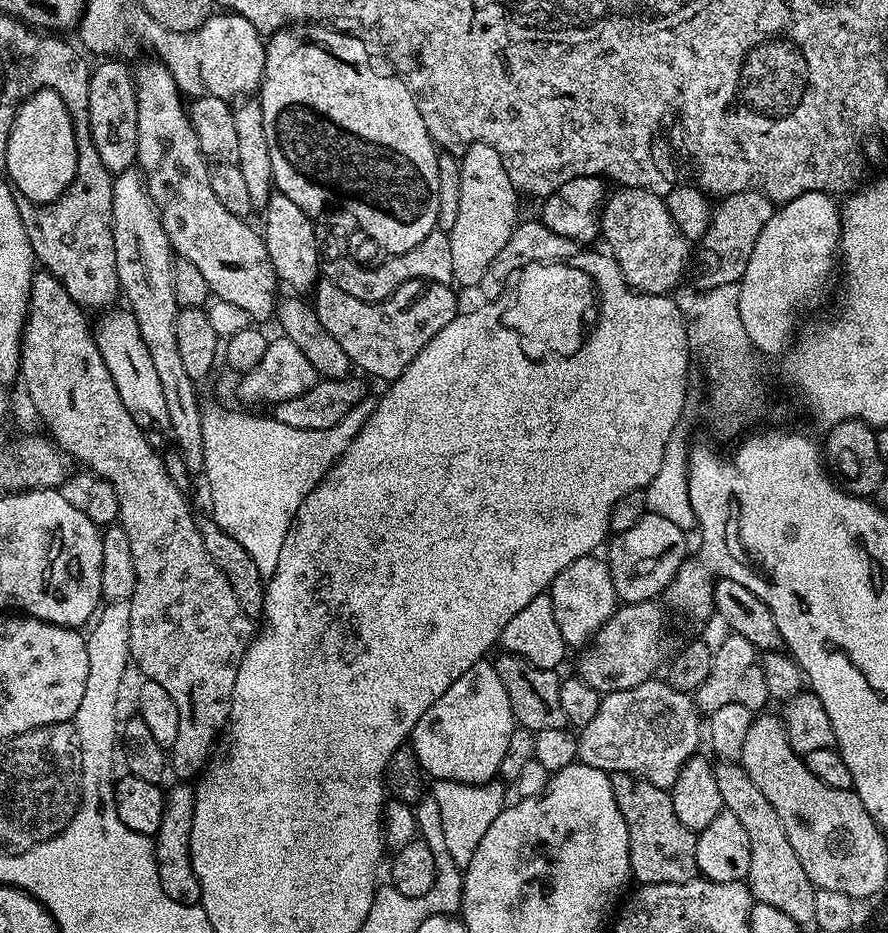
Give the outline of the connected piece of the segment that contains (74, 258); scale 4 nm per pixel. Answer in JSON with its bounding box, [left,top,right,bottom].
[18,178,116,280]

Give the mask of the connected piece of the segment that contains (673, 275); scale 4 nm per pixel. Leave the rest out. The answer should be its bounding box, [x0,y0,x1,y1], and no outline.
[600,187,690,295]

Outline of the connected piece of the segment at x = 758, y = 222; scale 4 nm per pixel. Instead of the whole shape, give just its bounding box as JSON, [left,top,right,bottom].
[697,192,774,286]

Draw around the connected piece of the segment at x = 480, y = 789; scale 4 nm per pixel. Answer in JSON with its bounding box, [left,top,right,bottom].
[430,780,506,866]

